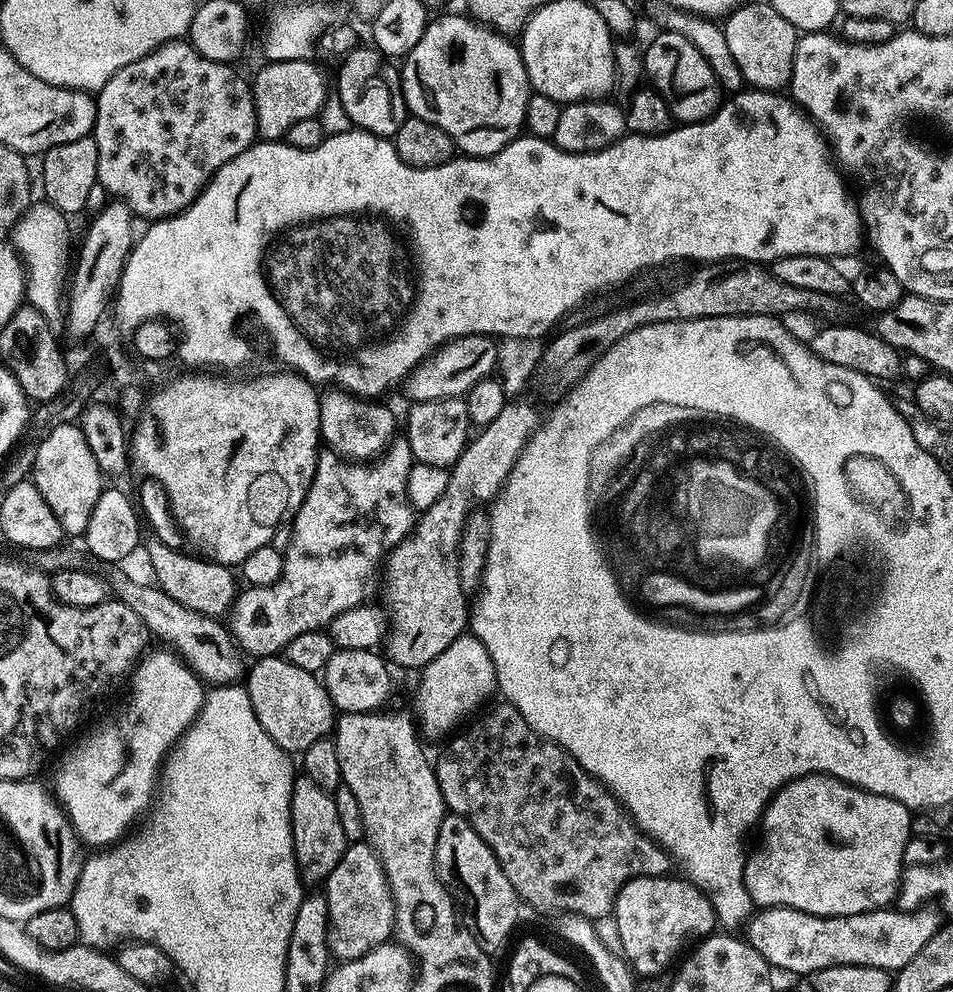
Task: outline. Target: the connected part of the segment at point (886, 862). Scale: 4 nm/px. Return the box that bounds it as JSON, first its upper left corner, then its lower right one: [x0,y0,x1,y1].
[744,774,913,916]

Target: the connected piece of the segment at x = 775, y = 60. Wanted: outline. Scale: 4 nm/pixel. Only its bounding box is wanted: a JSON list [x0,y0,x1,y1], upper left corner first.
[722,3,798,92]

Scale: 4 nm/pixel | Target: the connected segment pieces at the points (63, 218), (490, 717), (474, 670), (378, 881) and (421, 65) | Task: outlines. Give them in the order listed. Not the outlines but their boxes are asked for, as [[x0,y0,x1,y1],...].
[[10,202,70,326],[434,702,670,922],[414,634,497,737],[326,842,396,961],[399,16,530,157]]

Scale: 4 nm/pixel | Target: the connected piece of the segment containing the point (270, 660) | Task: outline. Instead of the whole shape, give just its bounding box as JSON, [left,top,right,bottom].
[246,655,338,754]

